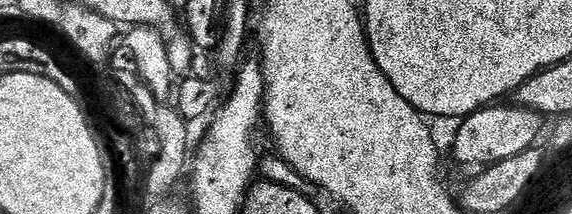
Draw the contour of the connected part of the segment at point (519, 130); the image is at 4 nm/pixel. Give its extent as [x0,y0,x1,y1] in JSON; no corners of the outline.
[453,102,543,166]

